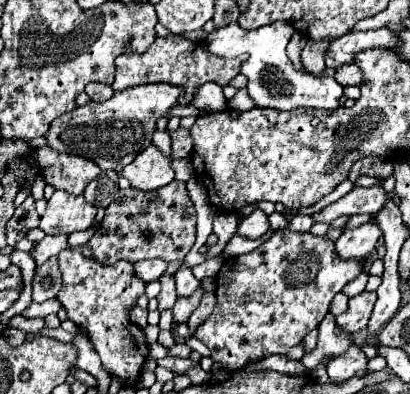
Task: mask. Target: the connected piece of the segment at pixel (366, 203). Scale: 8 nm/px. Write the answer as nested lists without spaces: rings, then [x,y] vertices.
[[[354,186],[344,198],[338,202],[326,206],[322,212],[314,216],[314,222],[326,222],[330,224],[334,218],[340,216],[352,216],[352,214],[376,214],[386,202],[386,192],[382,186]]]

